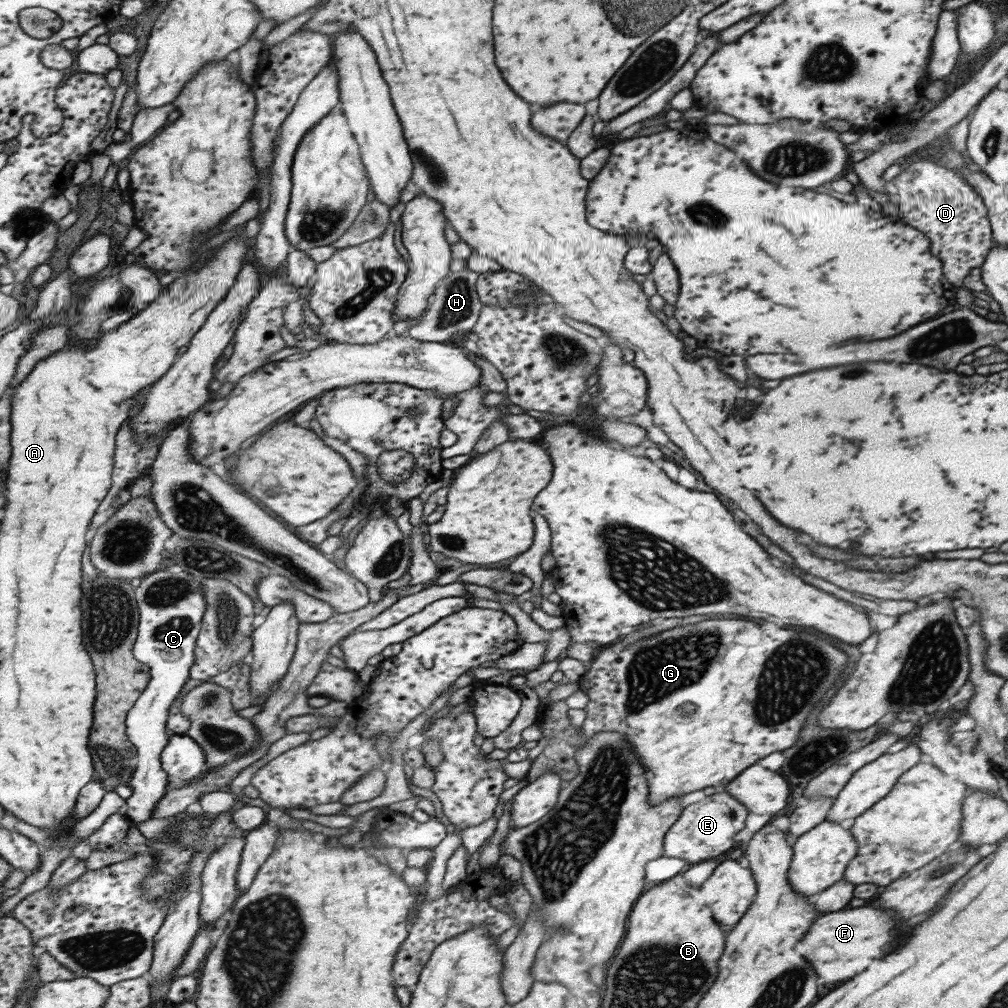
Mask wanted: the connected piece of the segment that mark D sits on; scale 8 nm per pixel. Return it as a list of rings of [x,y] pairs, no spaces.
[[[930,158],[915,160],[908,164],[891,181],[883,182],[884,194],[889,201],[897,204],[900,219],[907,226],[922,232],[929,240],[930,251],[933,256],[941,260],[942,275],[947,282],[956,288],[962,287],[962,280],[971,268],[979,268],[982,265],[984,256],[992,245],[992,232],[987,218],[986,206],[981,197],[973,190],[970,184],[954,169],[949,169],[940,165]]]

